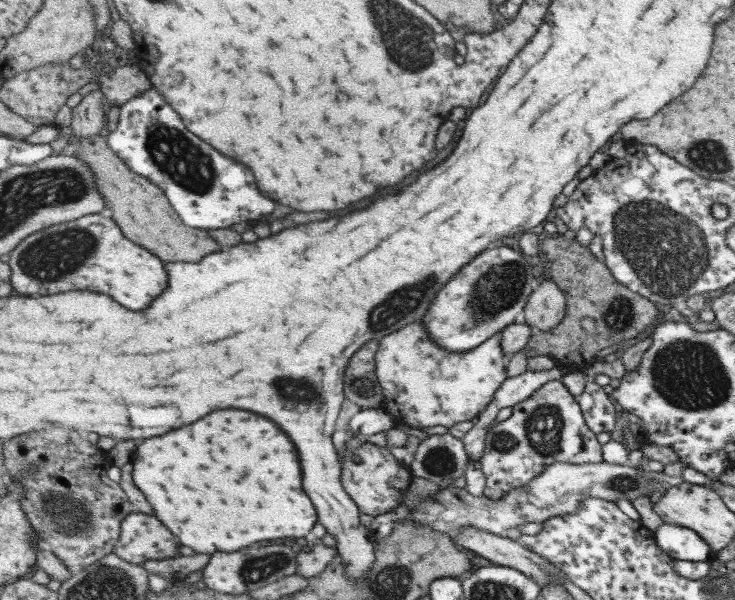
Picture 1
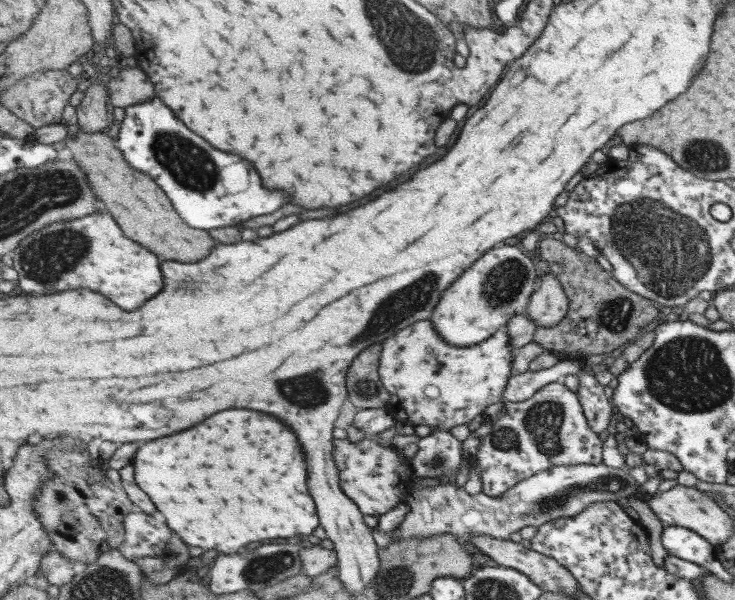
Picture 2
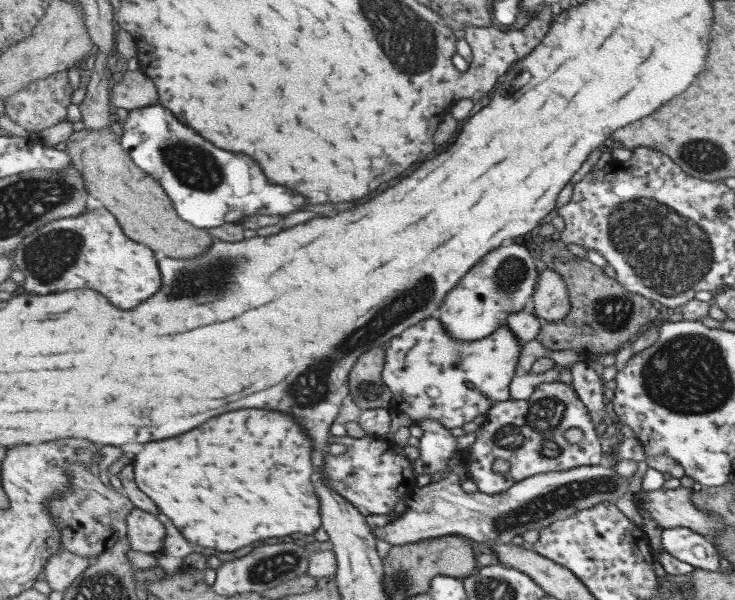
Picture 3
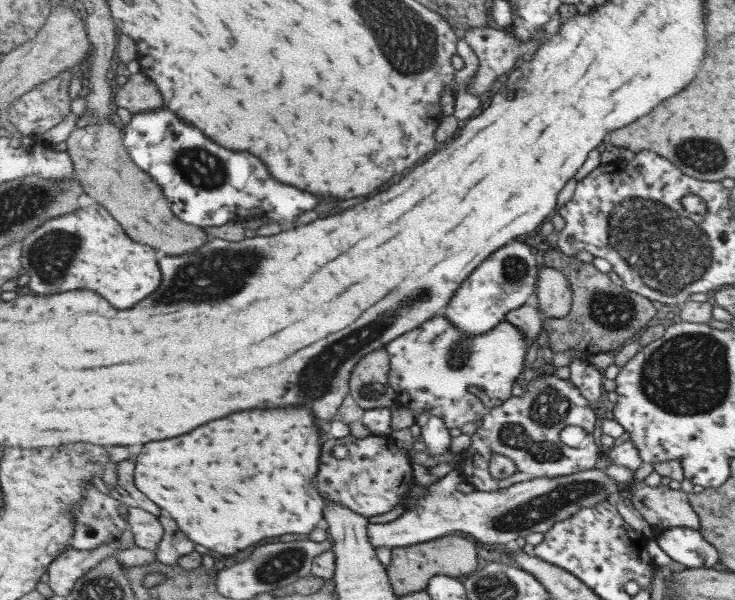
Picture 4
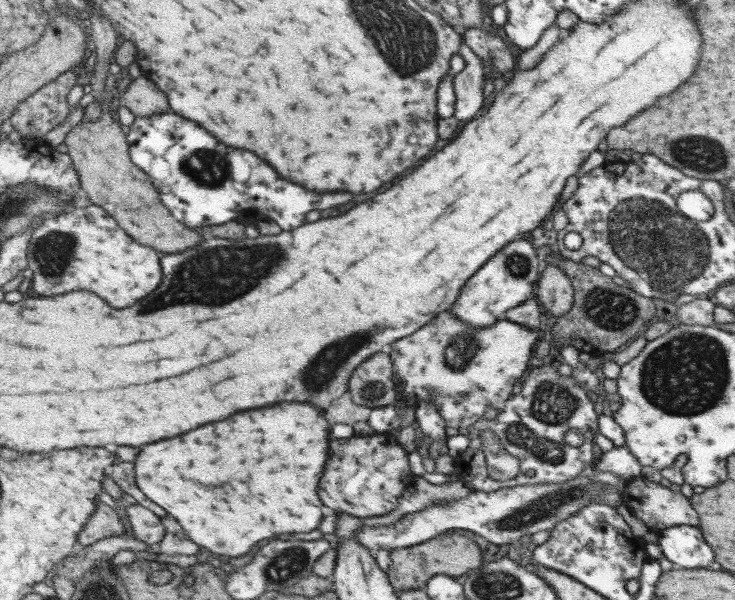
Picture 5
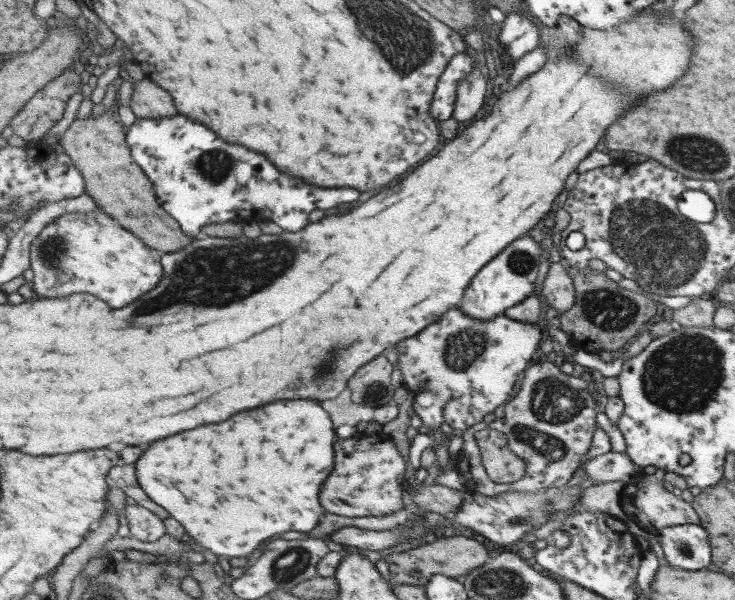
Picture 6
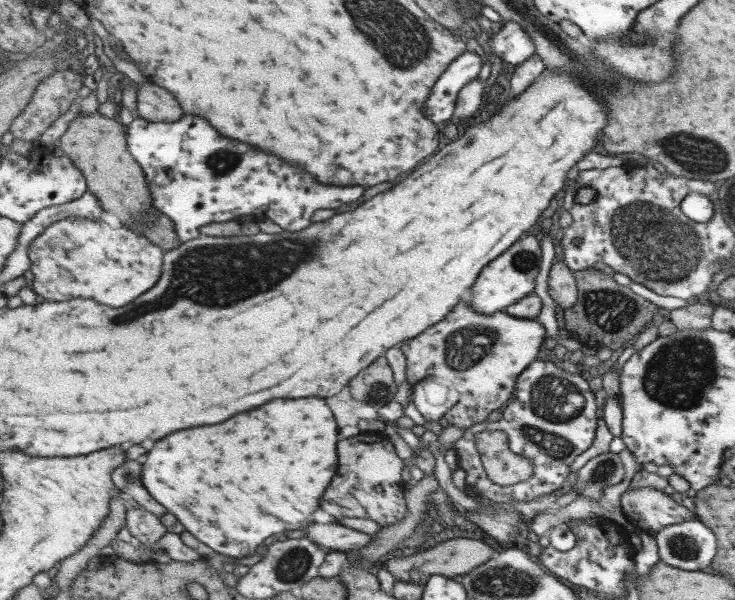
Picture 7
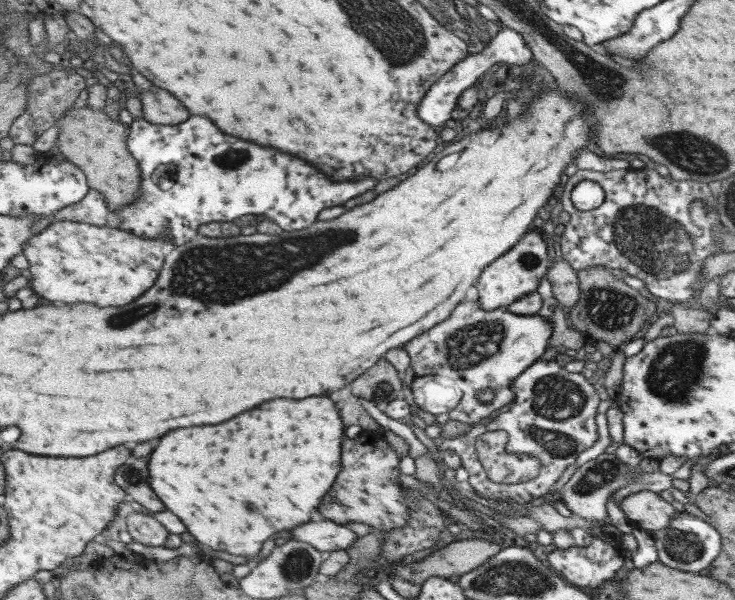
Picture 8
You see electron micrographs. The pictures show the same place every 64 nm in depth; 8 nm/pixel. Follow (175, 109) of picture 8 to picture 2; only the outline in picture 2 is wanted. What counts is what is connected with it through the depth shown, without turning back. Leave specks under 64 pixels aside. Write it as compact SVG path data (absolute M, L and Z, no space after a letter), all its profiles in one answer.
M139 66L109 69L106 84L111 105L123 109L153 99L157 94L153 82L149 80L149 75L145 74Z

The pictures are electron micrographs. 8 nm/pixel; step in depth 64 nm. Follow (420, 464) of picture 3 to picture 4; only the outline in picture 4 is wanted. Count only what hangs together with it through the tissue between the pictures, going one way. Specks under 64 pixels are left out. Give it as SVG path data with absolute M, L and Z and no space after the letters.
M431 410L419 414L419 417L415 418L415 422L422 430L421 440L426 446L425 453L432 462L432 464L427 465L427 469L431 470L436 465L432 459L451 450L453 436L449 434L449 428L445 422L440 417L435 416Z

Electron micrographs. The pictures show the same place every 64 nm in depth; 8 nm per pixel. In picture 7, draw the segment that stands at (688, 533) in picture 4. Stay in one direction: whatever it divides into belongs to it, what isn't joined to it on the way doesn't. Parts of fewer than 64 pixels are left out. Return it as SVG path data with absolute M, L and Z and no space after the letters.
M696 518L654 532L659 561L687 571L708 571L717 550L715 534Z

